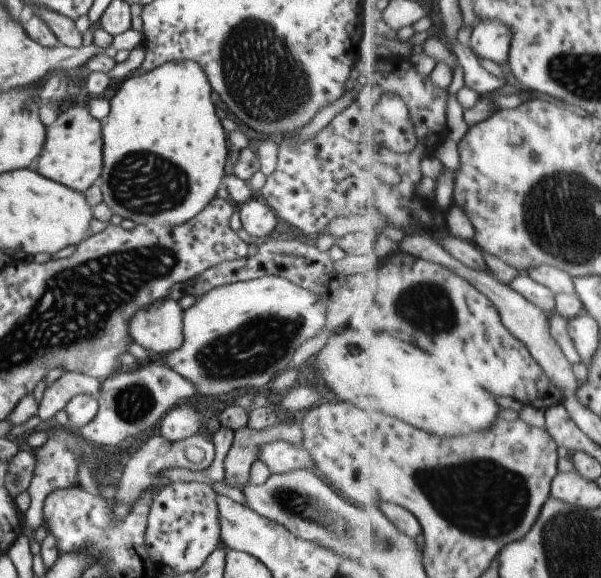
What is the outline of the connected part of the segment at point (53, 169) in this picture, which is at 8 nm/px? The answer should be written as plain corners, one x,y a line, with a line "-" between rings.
66,104
55,121
44,127
44,142
35,171
77,193
96,183
102,168
101,122
91,117
83,105

